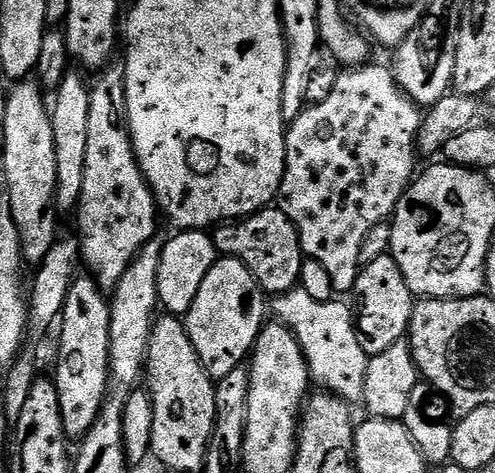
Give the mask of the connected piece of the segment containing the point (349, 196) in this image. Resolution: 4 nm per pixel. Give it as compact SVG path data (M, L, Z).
M369 62L341 73L332 84L333 92L317 104L309 103L287 129L288 153L278 206L295 222L305 257L322 262L337 293L343 294L351 293L356 287L366 234L370 234L376 224L391 221L398 202L417 175L416 156L425 113L398 86L396 73L389 65L387 68L384 64Z

